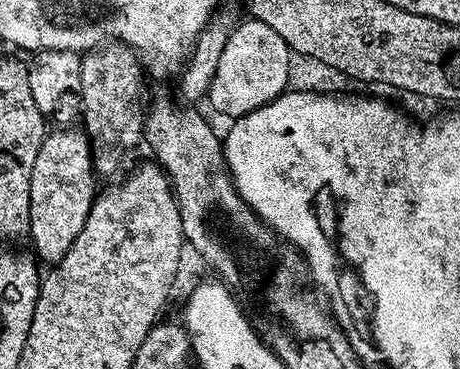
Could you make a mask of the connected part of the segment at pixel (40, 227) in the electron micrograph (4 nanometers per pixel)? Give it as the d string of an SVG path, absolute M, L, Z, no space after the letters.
M70 127L64 128L63 131L51 130L49 134L47 134L46 140L40 145L40 153L36 153L36 165L32 169L32 185L30 186L30 229L28 239L34 242L34 247L32 246L33 254L37 256L43 264L46 262L46 265L53 265L61 261L64 257L64 253L68 253L68 249L72 249L72 241L76 241L76 237L80 237L80 229L84 229L84 221L88 221L88 213L94 204L94 196L96 194L94 179L96 180L96 172L92 158L92 144L85 130L78 129L78 131L73 131Z

